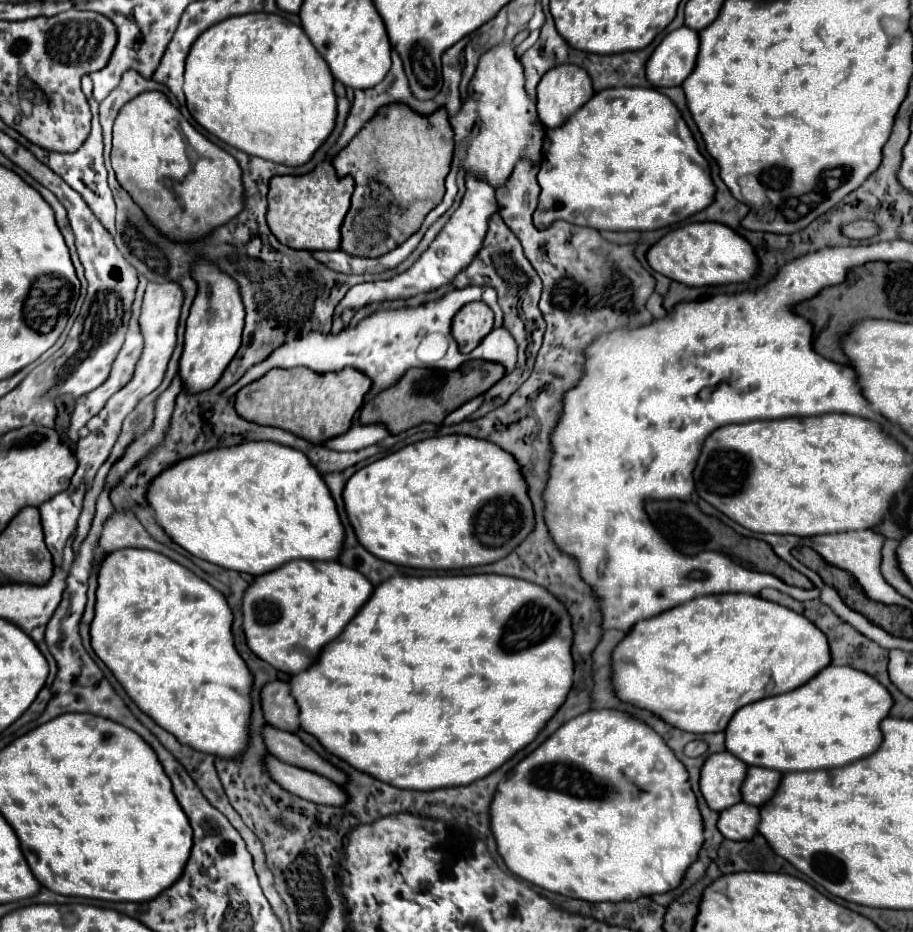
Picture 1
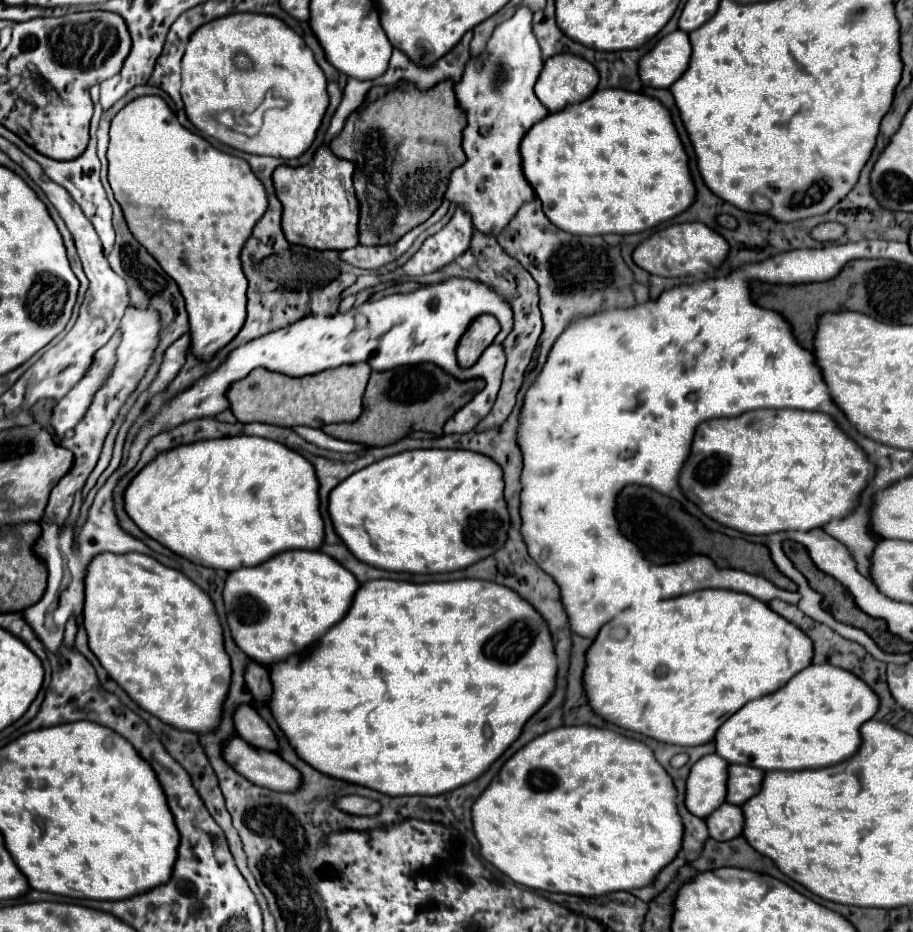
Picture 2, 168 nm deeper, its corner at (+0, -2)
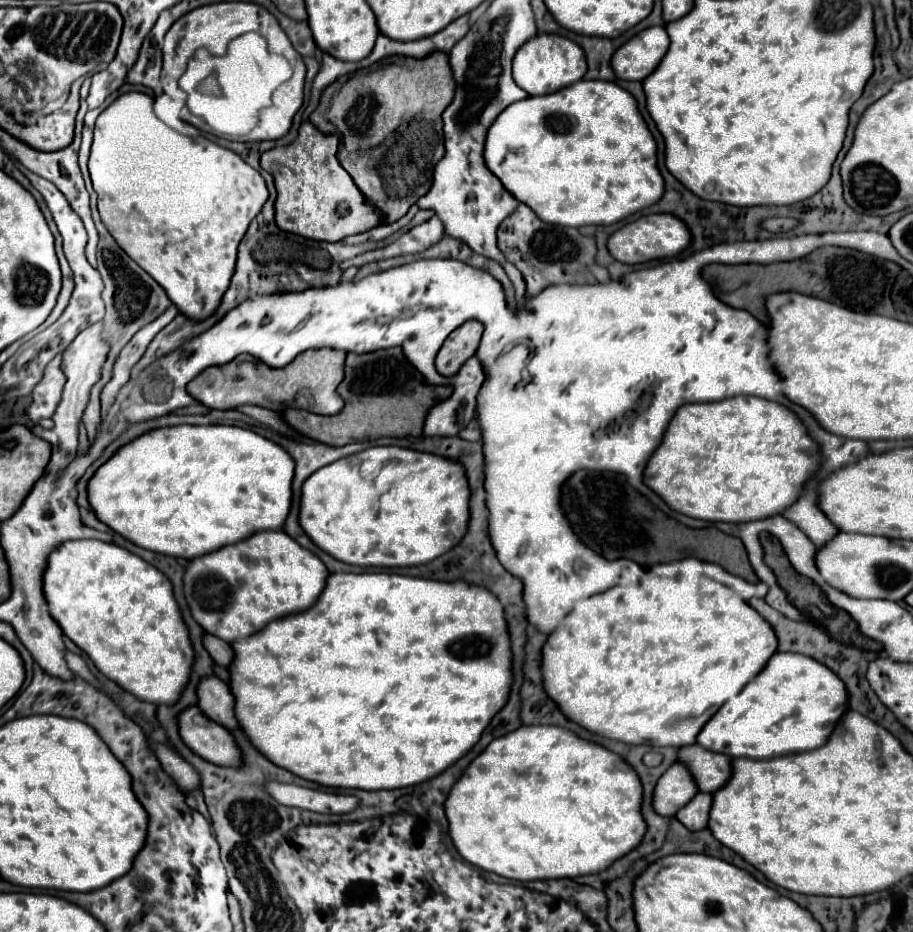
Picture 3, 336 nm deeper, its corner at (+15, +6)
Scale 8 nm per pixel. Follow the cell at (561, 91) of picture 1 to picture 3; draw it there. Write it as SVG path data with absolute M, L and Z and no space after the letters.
M537 34L527 40L513 58L513 80L519 88L523 88L529 96L541 96L557 92L577 80L583 78L587 72L587 62L583 48L571 42L569 38L557 34Z

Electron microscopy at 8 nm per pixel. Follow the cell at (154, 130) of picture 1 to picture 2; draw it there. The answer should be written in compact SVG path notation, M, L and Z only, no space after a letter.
M140 96L114 116L108 146L108 182L136 240L180 286L190 316L192 356L204 362L212 360L234 340L246 320L248 280L240 266L240 248L268 206L262 182L252 174L246 160L216 150L202 136L180 126L160 96Z

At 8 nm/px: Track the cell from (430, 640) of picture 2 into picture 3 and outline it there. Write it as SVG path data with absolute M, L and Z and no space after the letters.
M371 572L371 574L329 574L327 582L325 582L325 588L323 592L319 594L317 602L303 610L303 612L297 612L297 614L291 614L291 616L285 616L281 620L275 620L273 624L267 624L261 632L257 632L257 636L249 636L249 640L241 640L237 644L231 644L233 648L233 662L229 666L229 676L231 676L231 692L233 692L233 698L237 700L237 720L241 720L241 730L243 734L249 738L249 742L263 754L267 756L267 760L273 760L273 764L293 772L295 776L303 778L303 780L311 780L311 782L317 782L321 786L327 786L327 788L359 788L359 790L395 790L395 788L405 788L405 786L415 786L415 784L421 784L437 774L441 774L443 770L447 770L451 764L455 764L461 756L465 756L475 744L477 740L481 738L483 730L487 728L487 724L491 722L491 718L503 708L503 704L507 702L507 696L509 696L509 688L511 688L511 648L509 648L509 634L507 634L507 624L505 624L505 618L503 618L503 608L501 608L501 602L485 588L481 586L469 586L465 582L437 582L437 580L425 580L425 578L411 578L411 576L399 576L399 574L379 574L379 572Z

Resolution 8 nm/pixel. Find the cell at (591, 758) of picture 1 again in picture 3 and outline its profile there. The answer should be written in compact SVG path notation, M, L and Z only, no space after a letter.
M521 726L501 738L495 738L485 752L481 752L459 776L459 780L449 790L449 796L445 800L445 816L449 822L449 838L459 852L463 860L469 864L483 868L487 872L495 872L499 876L527 882L527 880L551 880L551 878L575 878L585 874L597 874L605 868L609 868L617 858L631 852L643 838L647 826L641 816L641 782L635 770L617 754L609 752L603 746L597 746L593 742L587 742L579 736L575 736L569 730L563 730L559 726Z

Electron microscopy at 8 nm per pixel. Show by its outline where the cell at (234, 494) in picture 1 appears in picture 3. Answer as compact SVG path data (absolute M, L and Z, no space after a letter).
M165 426L121 446L87 482L95 516L129 542L159 554L191 560L259 530L281 530L291 506L295 462L275 442L239 426Z

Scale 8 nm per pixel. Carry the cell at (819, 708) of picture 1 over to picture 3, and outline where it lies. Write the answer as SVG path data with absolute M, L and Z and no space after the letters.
M775 652L765 668L703 726L697 742L731 758L775 758L823 746L849 708L841 678L825 664L791 652Z

